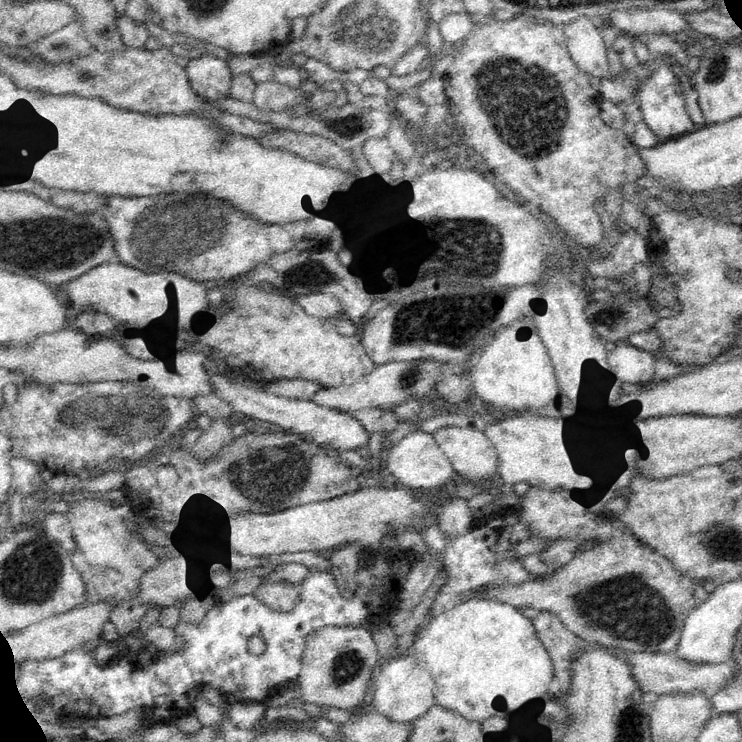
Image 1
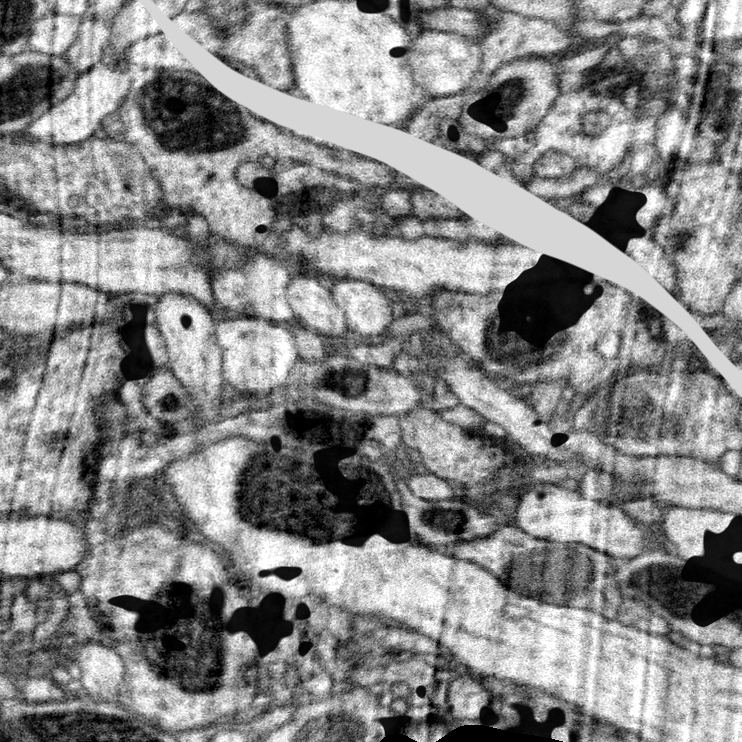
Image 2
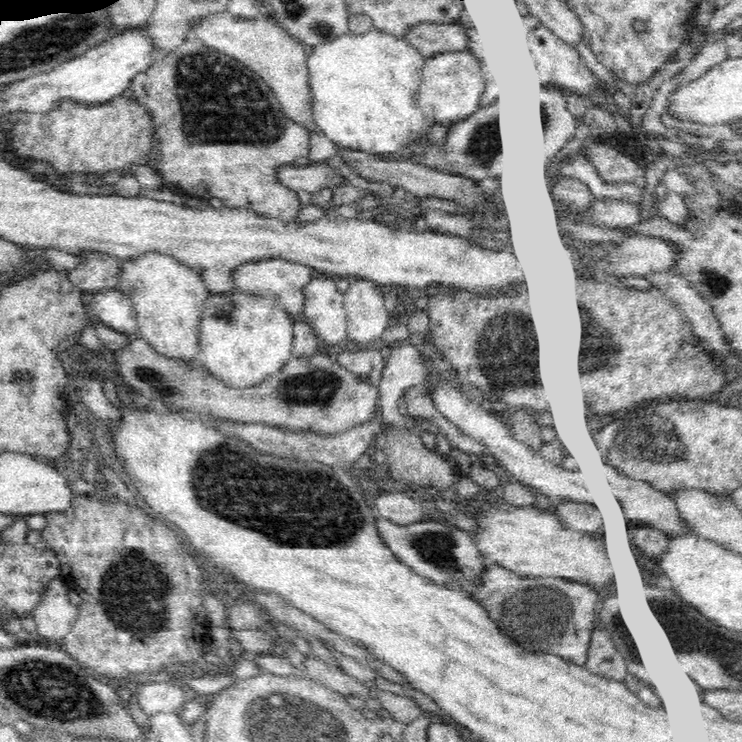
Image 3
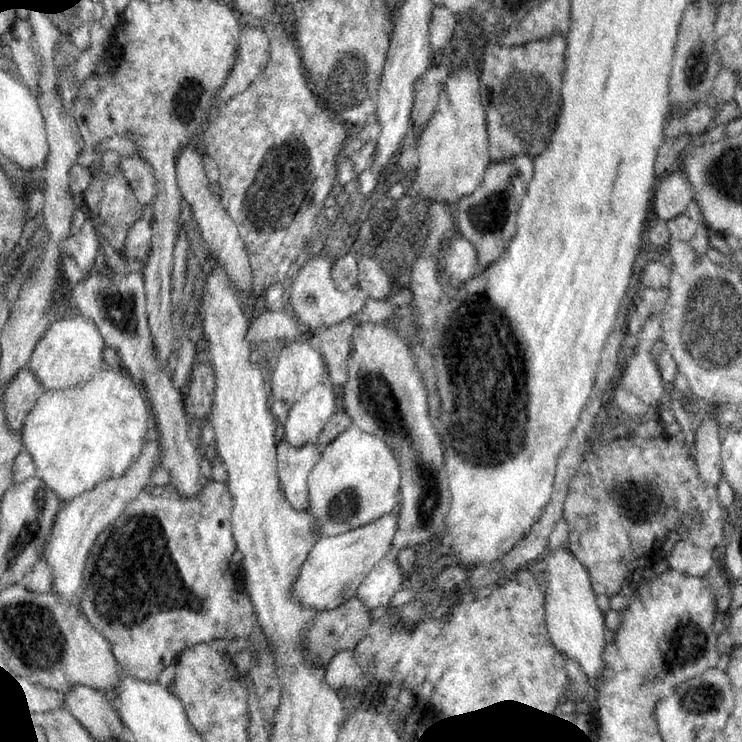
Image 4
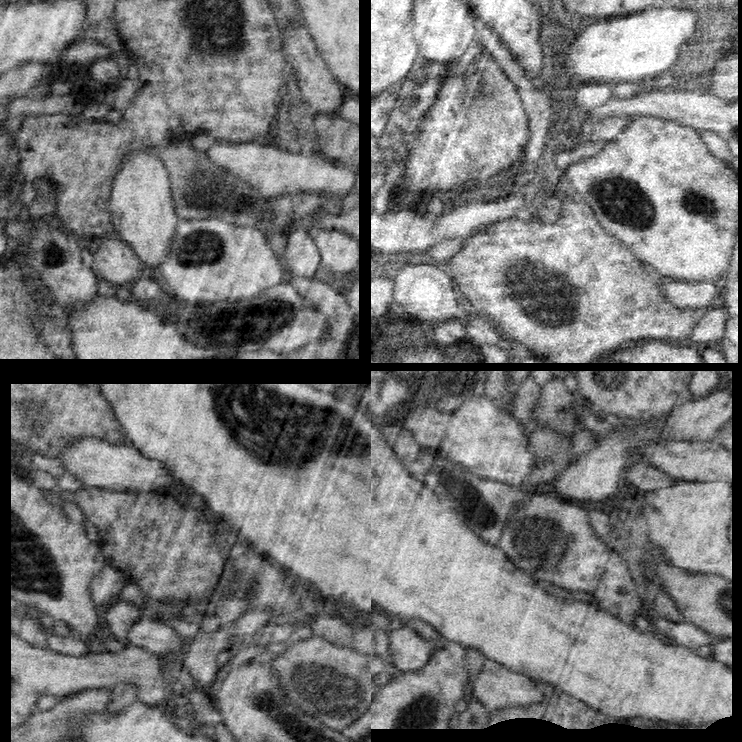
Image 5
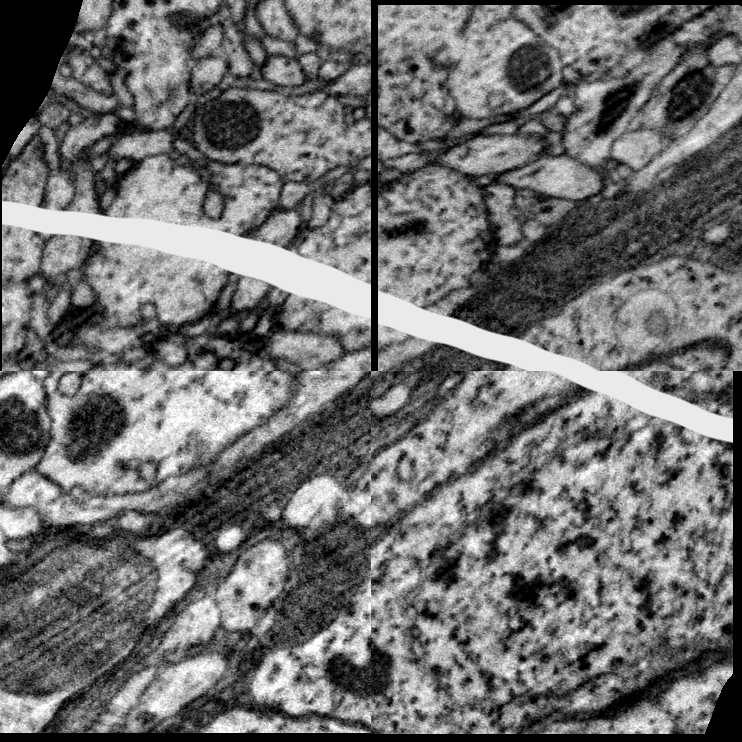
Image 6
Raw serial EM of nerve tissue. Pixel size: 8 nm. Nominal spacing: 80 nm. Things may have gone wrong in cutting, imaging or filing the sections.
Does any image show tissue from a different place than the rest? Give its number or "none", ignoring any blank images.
6

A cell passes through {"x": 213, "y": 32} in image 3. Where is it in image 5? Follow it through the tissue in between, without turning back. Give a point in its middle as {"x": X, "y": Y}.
{"x": 326, "y": 97}

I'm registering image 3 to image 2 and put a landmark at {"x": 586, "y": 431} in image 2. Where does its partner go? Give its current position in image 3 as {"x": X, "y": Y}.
{"x": 603, "y": 447}

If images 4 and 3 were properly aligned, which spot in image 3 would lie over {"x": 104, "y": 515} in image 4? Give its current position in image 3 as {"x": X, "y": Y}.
{"x": 284, "y": 88}

